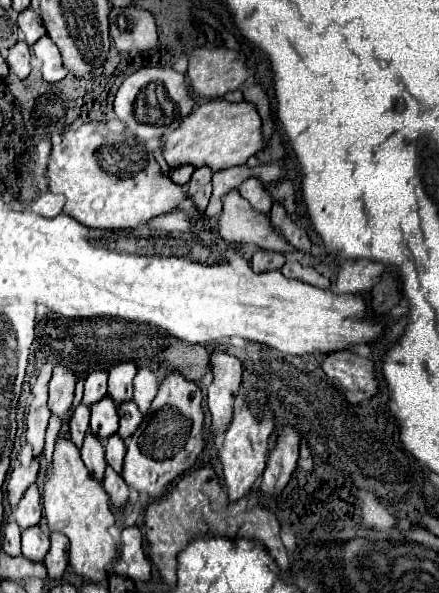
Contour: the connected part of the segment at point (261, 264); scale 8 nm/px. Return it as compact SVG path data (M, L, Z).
M255 252L251 266L255 272L269 272L269 270L281 270L285 264L283 254L271 254L271 252Z

